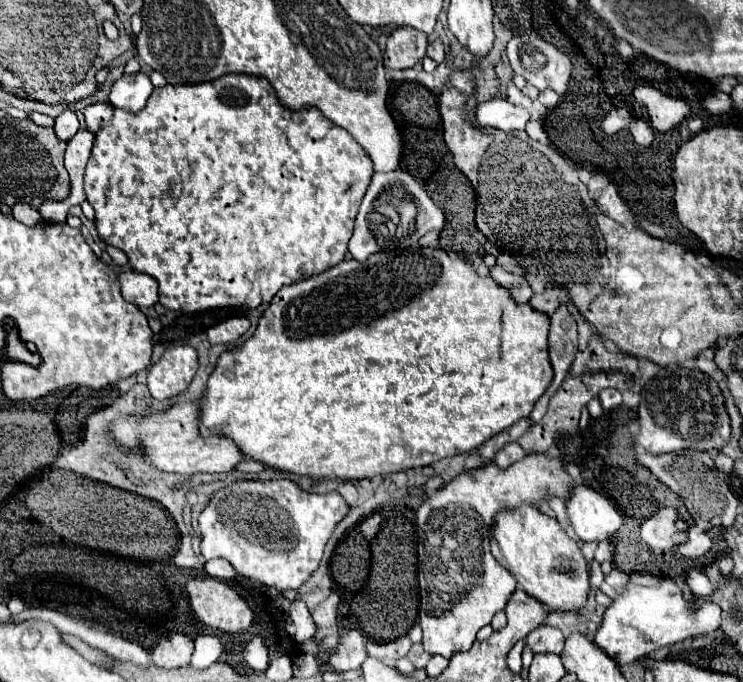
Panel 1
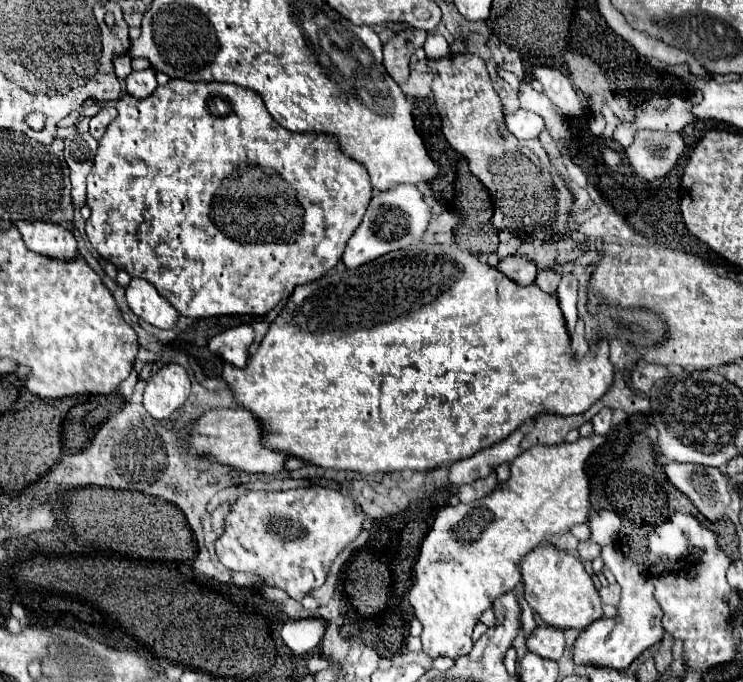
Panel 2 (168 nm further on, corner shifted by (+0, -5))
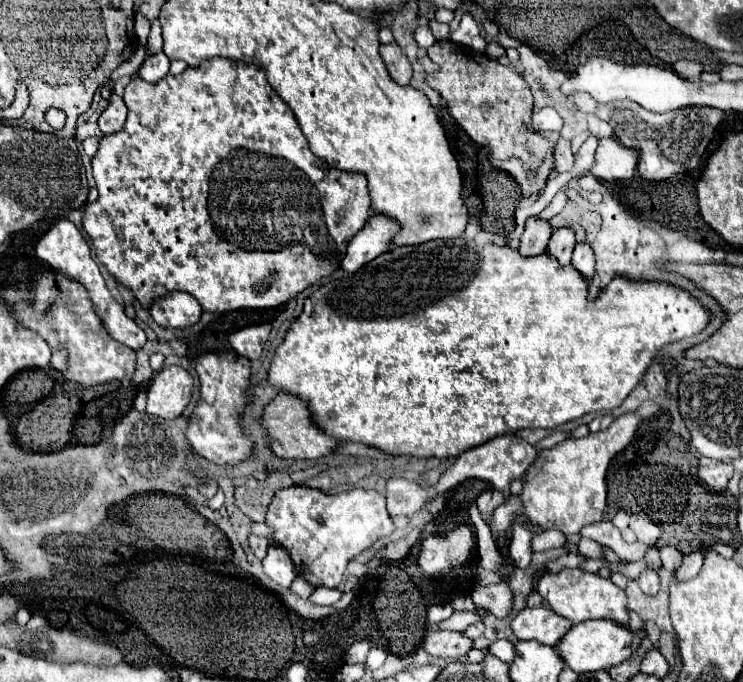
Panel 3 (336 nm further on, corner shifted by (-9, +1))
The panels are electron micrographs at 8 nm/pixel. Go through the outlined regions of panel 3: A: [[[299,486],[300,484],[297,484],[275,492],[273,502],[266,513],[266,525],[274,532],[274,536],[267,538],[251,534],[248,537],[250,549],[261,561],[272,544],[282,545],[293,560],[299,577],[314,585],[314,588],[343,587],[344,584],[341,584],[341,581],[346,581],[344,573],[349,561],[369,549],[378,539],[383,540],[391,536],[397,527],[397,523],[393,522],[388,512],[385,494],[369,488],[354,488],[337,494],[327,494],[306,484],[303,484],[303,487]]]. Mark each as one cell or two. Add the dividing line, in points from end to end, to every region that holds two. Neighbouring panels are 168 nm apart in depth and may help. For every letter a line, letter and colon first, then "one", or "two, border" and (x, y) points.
A: one

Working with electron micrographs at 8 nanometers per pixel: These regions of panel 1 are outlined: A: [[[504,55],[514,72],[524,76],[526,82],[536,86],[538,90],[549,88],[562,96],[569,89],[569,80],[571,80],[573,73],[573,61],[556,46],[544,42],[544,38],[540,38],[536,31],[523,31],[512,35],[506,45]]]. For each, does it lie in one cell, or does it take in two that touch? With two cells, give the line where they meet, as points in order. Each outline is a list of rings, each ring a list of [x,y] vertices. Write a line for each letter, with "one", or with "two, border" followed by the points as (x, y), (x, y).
A: one

